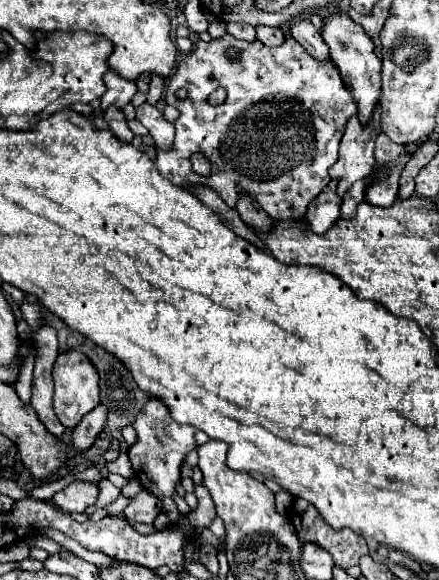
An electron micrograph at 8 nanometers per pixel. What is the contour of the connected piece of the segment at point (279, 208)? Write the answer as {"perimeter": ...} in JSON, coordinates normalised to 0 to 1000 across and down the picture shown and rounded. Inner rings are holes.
{"perimeter":[[[510,60],[501,67],[483,67],[478,74],[446,71],[437,88],[419,95],[410,105],[401,126],[387,133],[378,150],[378,178],[396,181],[410,191],[410,202],[401,205],[401,236],[383,264],[360,267],[360,288],[374,305],[405,309],[405,295],[415,291],[415,312],[396,312],[401,319],[469,319],[483,329],[492,329],[519,357],[533,357],[542,343],[542,329],[560,329],[565,336],[579,336],[592,350],[592,357],[624,378],[688,378],[697,371],[697,360],[711,343],[724,340],[724,333],[756,312],[747,302],[747,291],[770,278],[770,247],[784,233],[784,219],[797,198],[811,195],[811,171],[784,147],[774,122],[761,105],[729,105],[715,102],[674,67],[661,60],[647,67],[633,81],[606,81],[588,67],[579,74],[542,71],[528,60]],[[519,81],[547,81],[551,98],[547,105],[519,105],[515,84]],[[510,150],[519,153],[519,167],[506,181],[483,184],[474,178],[474,164]],[[424,153],[424,171],[401,171],[401,157]],[[442,264],[465,264],[483,284],[487,295],[478,305],[460,305],[433,295],[424,298],[419,284],[401,284],[396,274],[433,274]]]}

